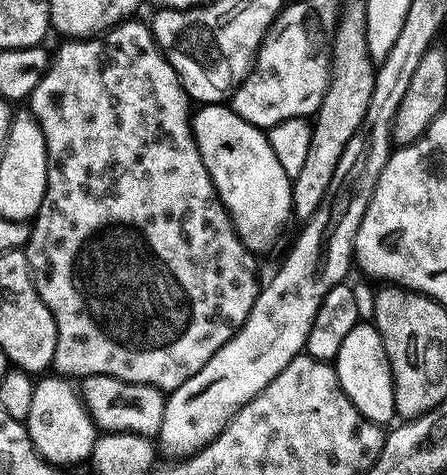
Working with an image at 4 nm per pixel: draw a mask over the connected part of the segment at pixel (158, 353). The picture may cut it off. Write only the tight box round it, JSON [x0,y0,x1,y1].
[26,18,262,394]

